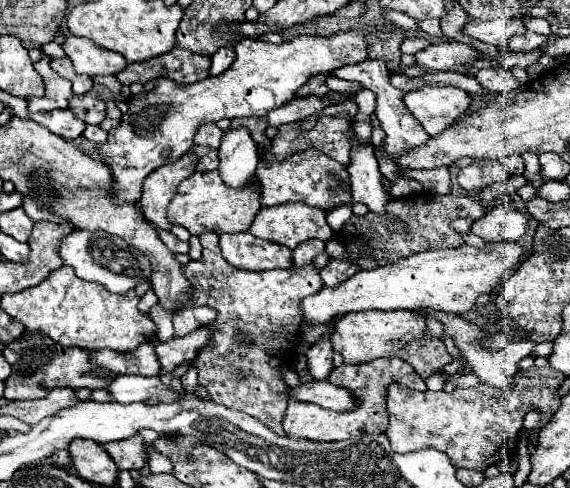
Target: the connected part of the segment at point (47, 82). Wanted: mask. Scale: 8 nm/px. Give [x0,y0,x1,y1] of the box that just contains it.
[28,57,72,113]

